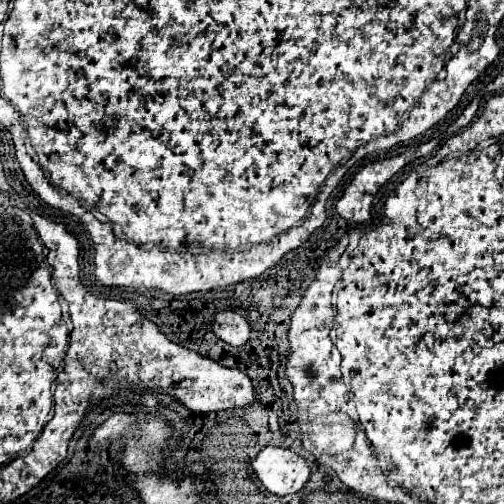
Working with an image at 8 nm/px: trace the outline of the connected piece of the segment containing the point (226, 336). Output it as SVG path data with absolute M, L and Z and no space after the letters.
M219 312L213 322L213 332L229 346L245 346L251 340L249 322L235 312Z

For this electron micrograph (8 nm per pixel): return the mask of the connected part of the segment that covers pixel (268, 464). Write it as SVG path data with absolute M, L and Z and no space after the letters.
M279 446L263 448L253 460L253 468L263 486L277 496L287 496L303 490L311 476L305 458Z

